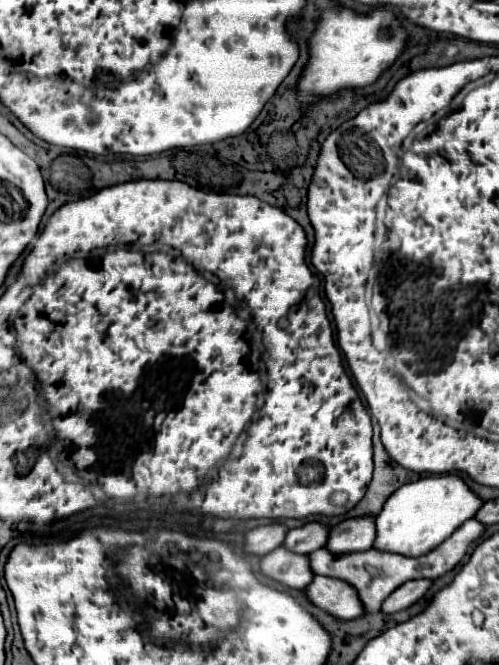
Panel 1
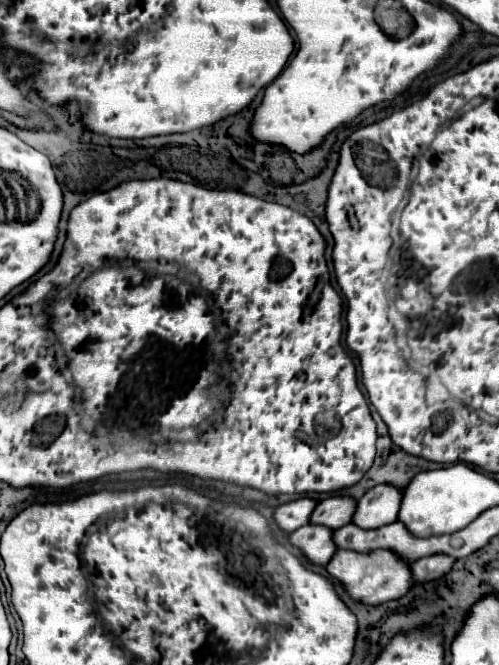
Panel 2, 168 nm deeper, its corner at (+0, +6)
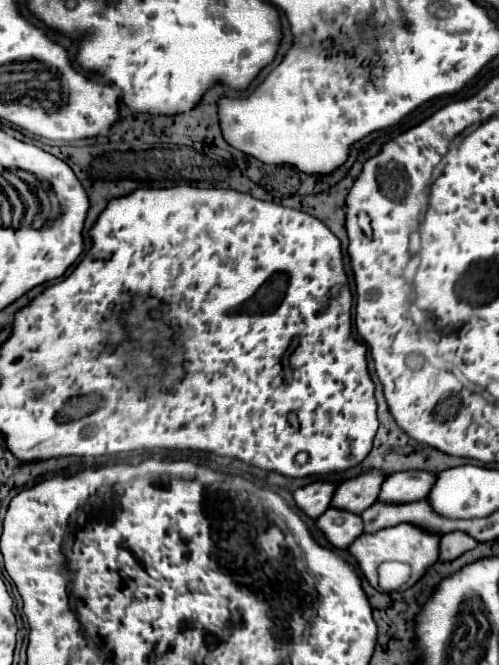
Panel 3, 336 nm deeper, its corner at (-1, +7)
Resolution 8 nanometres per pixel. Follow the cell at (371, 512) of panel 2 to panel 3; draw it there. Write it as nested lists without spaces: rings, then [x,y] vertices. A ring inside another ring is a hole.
[[[403,471],[399,475],[387,475],[387,479],[381,485],[377,503],[405,505],[421,501],[429,495],[433,481],[435,475],[427,471]]]

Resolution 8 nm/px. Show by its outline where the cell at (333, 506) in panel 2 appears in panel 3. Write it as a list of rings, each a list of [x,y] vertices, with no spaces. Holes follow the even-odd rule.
[[[359,475],[341,483],[331,499],[331,507],[361,515],[367,507],[375,503],[383,479],[383,475]]]

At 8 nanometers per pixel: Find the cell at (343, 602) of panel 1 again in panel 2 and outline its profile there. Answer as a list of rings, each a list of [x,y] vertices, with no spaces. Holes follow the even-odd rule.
[[[386,548],[374,550],[374,552],[338,550],[328,564],[328,572],[334,578],[338,578],[340,582],[344,582],[344,586],[352,598],[356,598],[364,604],[370,604],[370,606],[376,606],[376,604],[382,604],[388,600],[396,600],[414,586],[410,564],[404,562],[402,556],[396,556],[394,552],[388,552]]]

